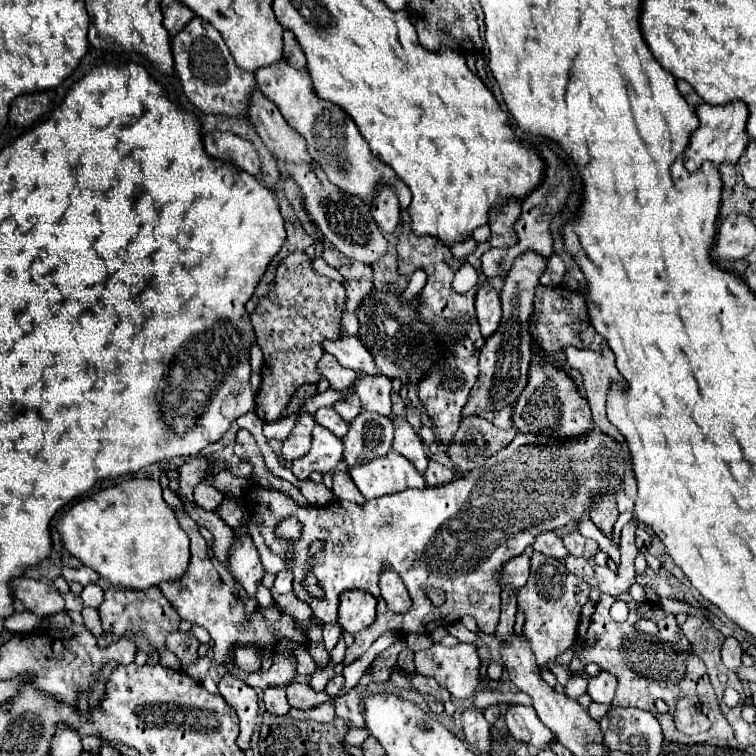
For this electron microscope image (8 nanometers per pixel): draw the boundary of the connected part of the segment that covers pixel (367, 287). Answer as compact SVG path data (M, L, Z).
M345 280L343 286L345 286L345 292L347 292L345 306L347 306L347 310L351 314L355 314L357 306L361 304L361 300L367 298L369 292L373 290L373 282L371 280Z

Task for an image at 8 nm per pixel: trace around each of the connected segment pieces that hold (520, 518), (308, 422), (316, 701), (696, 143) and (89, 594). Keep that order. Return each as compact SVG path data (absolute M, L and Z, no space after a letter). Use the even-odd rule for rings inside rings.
M597 428L577 438L519 432L511 444L467 476L459 476L435 488L411 488L381 496L363 506L341 500L319 508L299 506L283 492L259 484L253 484L245 497L247 508L251 509L249 514L261 518L259 532L265 544L279 554L287 570L293 572L295 596L311 606L313 616L321 624L337 620L341 592L361 588L371 592L379 602L383 632L395 630L405 634L407 630L415 630L431 634L439 624L449 626L465 614L471 614L477 618L479 630L491 634L501 612L497 570L513 556L523 554L541 532L579 524L599 494L615 494L623 488L625 470L631 470L629 450L625 448L623 454L623 446ZM289 514L303 522L303 536L293 544L281 544L273 528ZM313 540L323 540L325 548L315 558L309 558L307 548ZM289 554L293 554L293 558L287 558ZM307 568L311 568L321 582L325 600L315 600L301 588ZM383 570L397 572L407 586L413 604L405 614L395 614L385 606L379 592L379 576ZM431 588L443 588L447 594L445 604L441 604L441 618L439 606L427 596Z
M301 416L297 426L293 428L293 432L287 436L283 448L281 448L281 456L285 460L295 460L295 458L303 458L309 448L311 448L311 430L315 426L313 416Z
M291 682L285 686L287 690L287 700L293 708L297 710L309 710L309 708L315 708L323 702L329 702L333 704L337 710L343 706L341 698L339 696L329 696L327 692L315 692L309 684L305 682Z
M729 102L725 106L701 104L695 108L695 114L699 118L699 128L691 134L689 148L685 152L685 168L689 172L697 172L703 162L713 162L715 166L721 166L723 162L737 164L749 144L749 134L745 132L745 122L749 116L747 106L743 102Z
M87 584L81 592L81 598L85 602L85 606L91 606L91 608L99 608L101 602L105 600L103 596L103 586L101 584Z

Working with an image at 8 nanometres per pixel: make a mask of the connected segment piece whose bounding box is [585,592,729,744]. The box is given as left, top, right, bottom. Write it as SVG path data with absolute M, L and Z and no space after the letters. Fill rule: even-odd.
M625 592L625 594L619 596L619 600L627 602L629 616L627 616L625 622L615 622L611 618L611 614L609 614L609 608L611 608L611 604L615 600L617 600L615 596L601 594L601 600L595 606L595 614L593 614L591 626L589 626L587 636L585 636L585 640L587 640L587 660L595 660L601 670L607 670L607 672L615 674L617 680L619 680L613 706L635 706L635 708L641 708L641 710L649 710L661 722L665 740L673 740L673 742L681 742L681 744L697 744L699 740L705 738L705 734L685 736L683 732L675 730L673 710L675 710L675 704L683 696L699 694L699 696L707 696L709 698L711 728L707 730L707 734L725 732L729 728L729 722L725 720L725 716L721 714L721 710L717 706L717 698L715 698L715 692L713 692L713 688L711 688L711 684L707 680L707 674L705 674L705 668L703 668L703 660L699 660L699 656L695 656L691 652L691 646L687 644L687 638L683 636L681 628L677 626L675 616L673 614L665 614L657 602L645 602L645 604L639 606L629 596L629 592ZM639 618L649 618L649 620L657 622L659 636L657 638L641 636L635 630L635 622ZM657 698L661 698L669 706L667 714L659 714L657 708L653 706L653 702Z

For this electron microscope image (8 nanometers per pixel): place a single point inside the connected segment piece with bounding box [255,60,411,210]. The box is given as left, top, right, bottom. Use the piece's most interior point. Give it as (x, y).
(337, 145)

